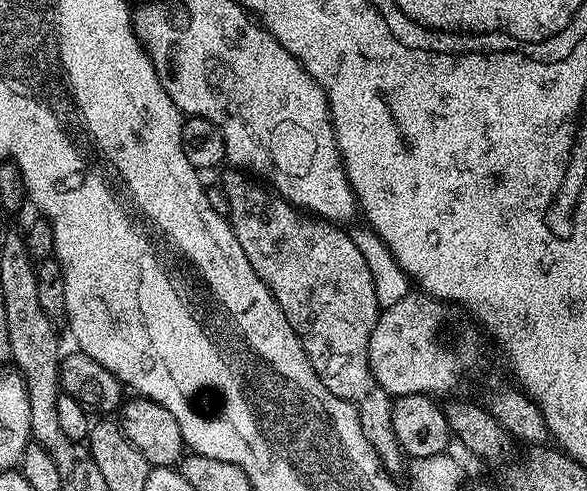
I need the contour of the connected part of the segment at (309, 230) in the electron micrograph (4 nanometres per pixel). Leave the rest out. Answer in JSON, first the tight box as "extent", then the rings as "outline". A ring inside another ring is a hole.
{"extent":[223,172,403,475],"outline":[[[229,172],[233,173],[226,175],[223,190],[229,204],[227,216],[239,239],[239,247],[243,247],[247,259],[251,259],[251,267],[255,267],[255,275],[259,275],[259,279],[271,291],[275,303],[279,303],[283,315],[287,315],[287,323],[291,323],[295,335],[299,335],[299,343],[311,367],[315,367],[315,375],[319,375],[323,387],[327,387],[331,395],[339,395],[339,399],[357,408],[363,435],[367,435],[382,466],[390,474],[397,475],[401,469],[403,454],[401,444],[395,437],[395,427],[391,427],[394,398],[387,391],[383,391],[383,387],[379,387],[369,362],[371,331],[375,331],[379,302],[371,271],[367,268],[367,259],[363,259],[359,247],[355,247],[352,236],[341,230],[344,228],[306,215],[290,201],[272,191],[266,191],[244,172]]]}

